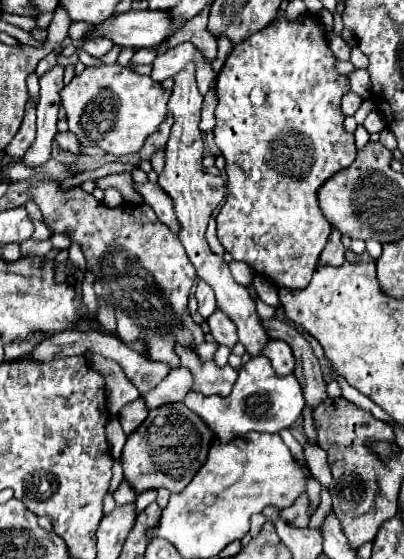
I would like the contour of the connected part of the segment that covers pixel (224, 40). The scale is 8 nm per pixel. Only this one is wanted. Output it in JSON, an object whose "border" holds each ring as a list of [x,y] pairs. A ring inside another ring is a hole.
{"border":[[[218,37],[218,63],[214,63],[216,65],[216,69],[222,69],[222,65],[224,65],[224,61],[226,61],[226,57],[228,57],[228,37]]]}

